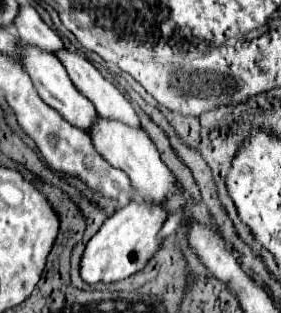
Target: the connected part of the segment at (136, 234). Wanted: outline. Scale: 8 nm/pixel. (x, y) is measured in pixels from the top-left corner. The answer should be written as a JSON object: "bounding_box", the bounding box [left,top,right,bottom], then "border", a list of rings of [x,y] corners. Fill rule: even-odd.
{"bounding_box":[80,201,166,285],"border":[[[130,201],[126,207],[110,215],[104,225],[98,229],[98,233],[88,241],[82,261],[80,261],[80,277],[88,285],[96,283],[112,283],[126,279],[140,271],[148,259],[158,251],[160,239],[158,231],[166,219],[166,211],[158,205],[144,203],[144,201]]]}

